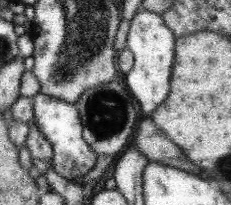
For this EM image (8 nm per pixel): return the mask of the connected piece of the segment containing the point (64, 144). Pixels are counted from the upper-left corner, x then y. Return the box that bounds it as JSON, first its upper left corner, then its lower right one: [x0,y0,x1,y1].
[32,94,97,180]

